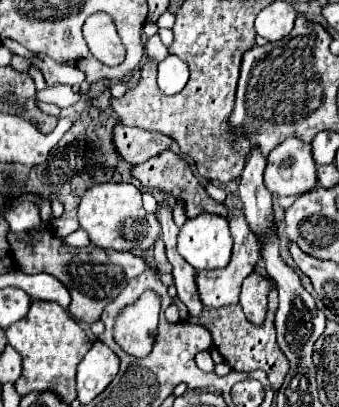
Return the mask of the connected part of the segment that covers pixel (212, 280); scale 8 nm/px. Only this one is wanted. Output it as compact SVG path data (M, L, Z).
M234 210L234 214L230 216L230 232L232 232L232 238L234 238L234 250L232 250L230 264L226 268L222 268L222 270L202 270L196 276L200 300L202 300L202 304L206 304L210 308L238 304L242 280L248 274L252 274L254 268L262 262L262 240L260 240L258 234L250 232L250 226L246 224L246 218L242 216L242 210Z

